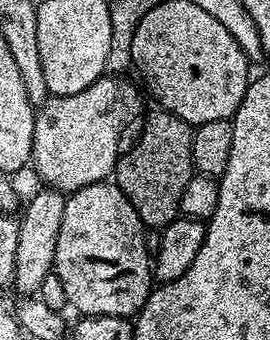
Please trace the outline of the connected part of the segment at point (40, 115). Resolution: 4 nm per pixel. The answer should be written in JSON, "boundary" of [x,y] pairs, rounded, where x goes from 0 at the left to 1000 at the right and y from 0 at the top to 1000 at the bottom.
{"boundary":[[[385,218],[330,262],[300,262],[300,274],[267,279],[211,279],[178,288],[133,324],[130,365],[122,368],[122,450],[115,453],[111,488],[163,526],[170,547],[196,562],[259,568],[300,556],[315,544],[385,535],[422,506],[478,406],[511,400],[530,382],[530,291],[515,282],[519,259],[481,244],[470,226],[430,226],[422,218]]]}

